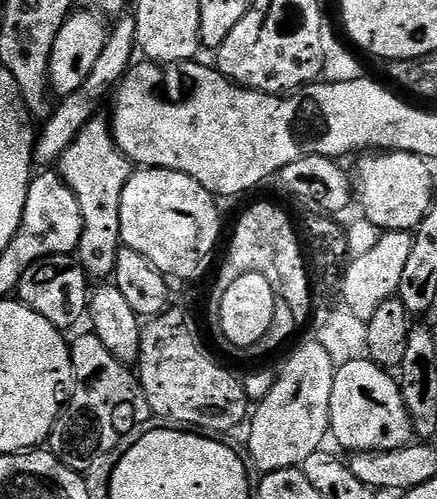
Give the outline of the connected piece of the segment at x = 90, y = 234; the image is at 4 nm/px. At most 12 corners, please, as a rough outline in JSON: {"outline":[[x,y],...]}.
{"outline":[[106,117],[88,120],[57,173],[81,206],[77,260],[115,273],[133,173]]}

